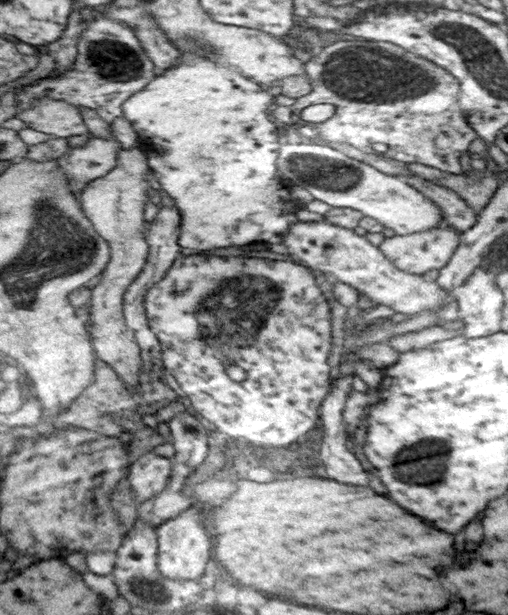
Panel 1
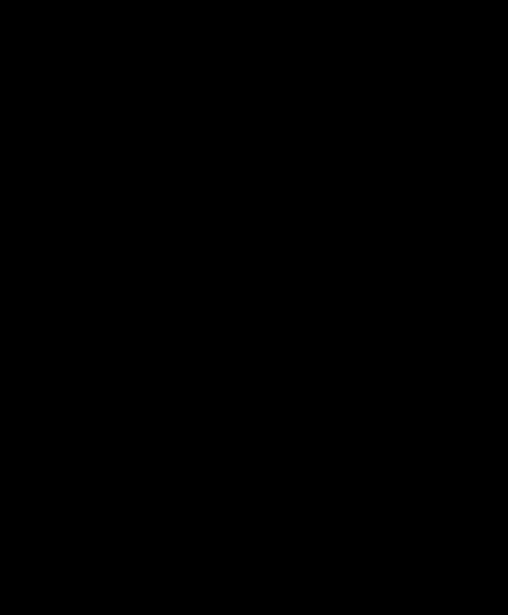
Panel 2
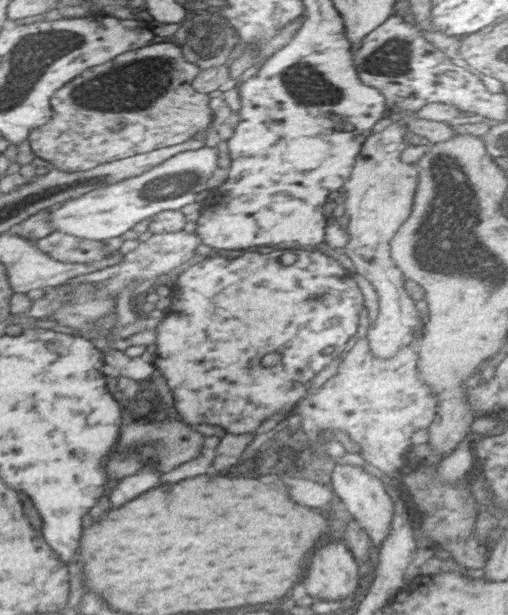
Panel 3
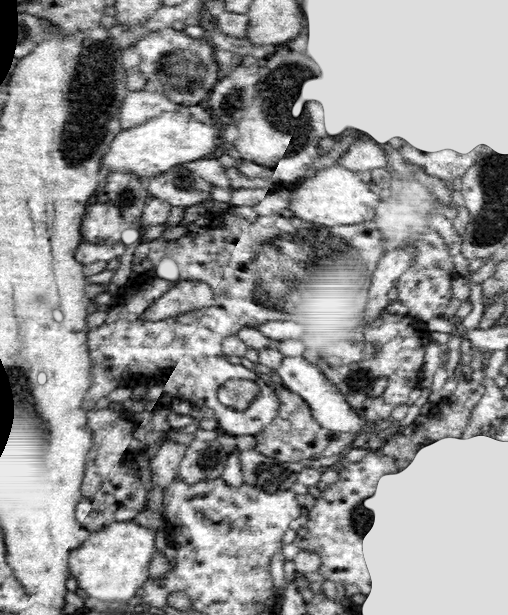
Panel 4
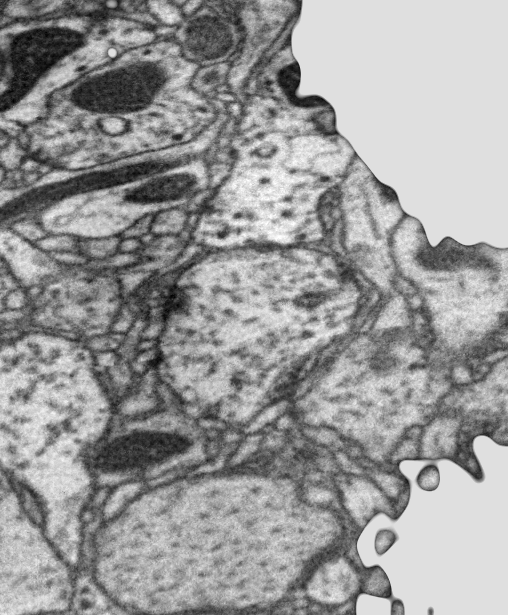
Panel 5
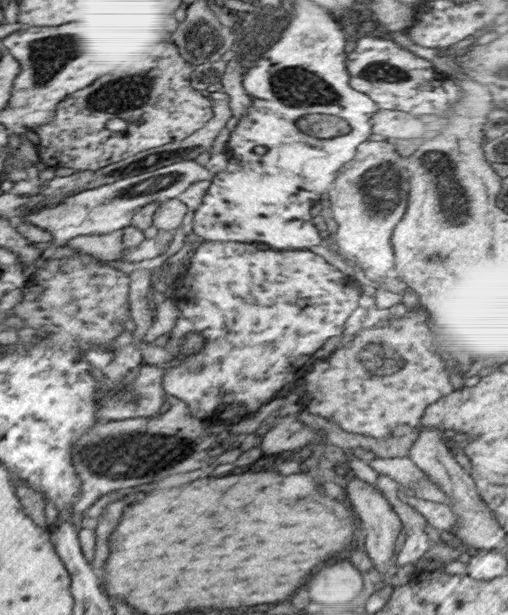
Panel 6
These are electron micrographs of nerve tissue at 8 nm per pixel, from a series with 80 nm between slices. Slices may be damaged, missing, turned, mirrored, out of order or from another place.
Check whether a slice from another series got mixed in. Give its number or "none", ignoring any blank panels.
4

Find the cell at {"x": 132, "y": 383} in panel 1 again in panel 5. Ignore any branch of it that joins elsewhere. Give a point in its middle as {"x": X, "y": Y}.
{"x": 376, "y": 193}

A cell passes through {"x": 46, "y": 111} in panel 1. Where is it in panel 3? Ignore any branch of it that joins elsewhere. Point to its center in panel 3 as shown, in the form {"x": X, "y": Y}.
{"x": 453, "y": 117}

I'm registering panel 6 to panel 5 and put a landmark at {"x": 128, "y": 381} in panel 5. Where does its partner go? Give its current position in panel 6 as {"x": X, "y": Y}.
{"x": 128, "y": 386}

